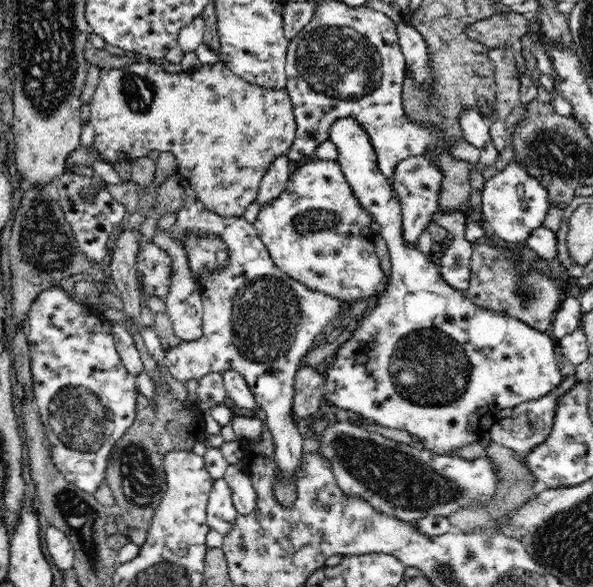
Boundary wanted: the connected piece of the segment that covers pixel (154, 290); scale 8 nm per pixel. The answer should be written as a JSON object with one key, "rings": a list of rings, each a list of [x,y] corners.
{"rings":[[[149,242],[137,253],[137,277],[142,277],[144,289],[150,297],[165,299],[171,285],[172,259],[155,242]]]}

